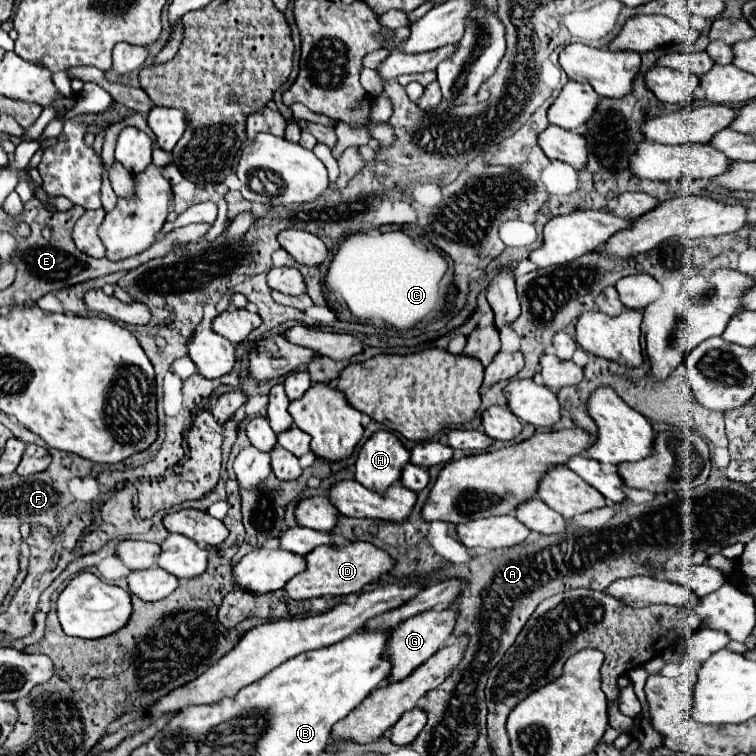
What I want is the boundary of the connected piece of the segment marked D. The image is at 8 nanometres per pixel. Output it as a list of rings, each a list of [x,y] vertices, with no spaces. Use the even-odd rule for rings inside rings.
[[[352,542],[348,546],[338,548],[318,546],[306,556],[306,564],[308,568],[302,574],[294,576],[284,588],[286,594],[294,600],[310,600],[316,596],[348,596],[350,592],[360,592],[366,584],[372,584],[394,568],[394,560],[390,560],[386,552],[374,548],[374,544],[370,542]]]

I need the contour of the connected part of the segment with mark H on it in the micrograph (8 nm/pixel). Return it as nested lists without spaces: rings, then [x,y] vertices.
[[[388,430],[376,432],[362,448],[356,460],[356,480],[372,492],[384,494],[386,488],[400,480],[410,452]]]

